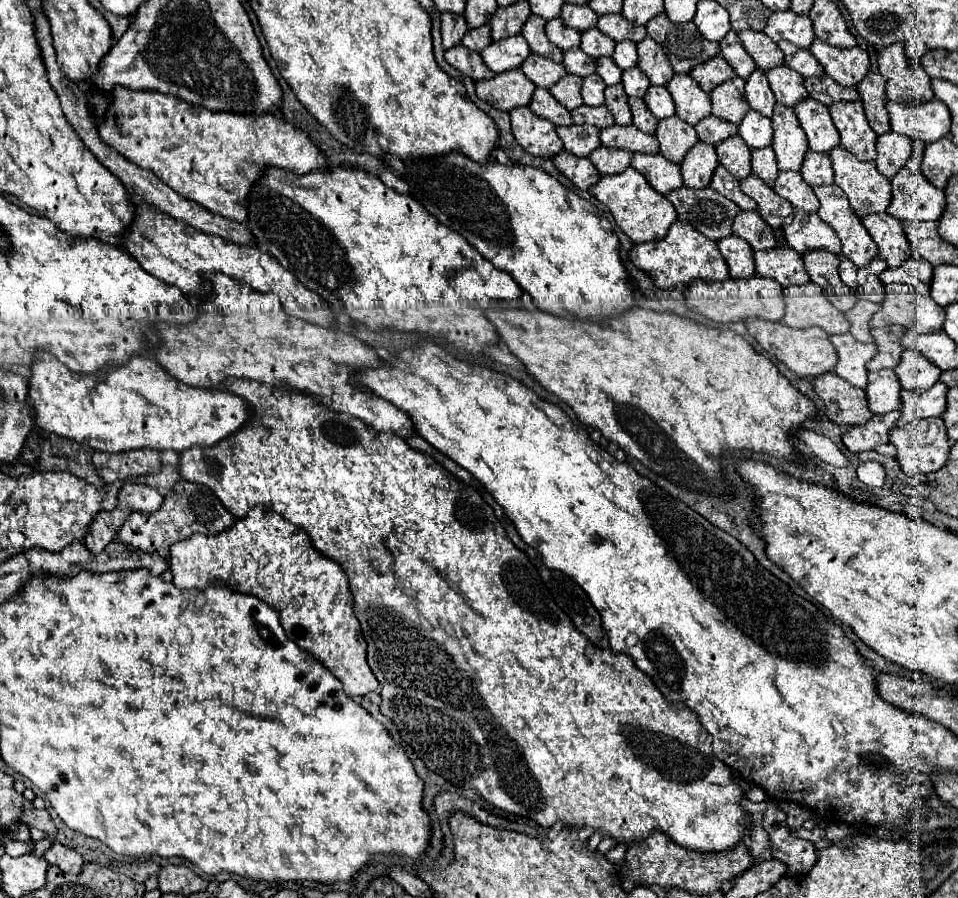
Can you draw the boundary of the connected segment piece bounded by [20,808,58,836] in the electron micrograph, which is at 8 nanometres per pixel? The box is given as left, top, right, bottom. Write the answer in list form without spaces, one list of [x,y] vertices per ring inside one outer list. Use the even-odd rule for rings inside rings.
[[[24,808],[22,816],[20,816],[20,822],[26,824],[26,826],[30,826],[30,828],[38,828],[38,830],[46,832],[48,836],[54,836],[58,832],[56,826],[54,826],[54,822],[52,822],[52,818],[50,818],[50,814],[46,810],[36,810],[36,808],[26,810]]]

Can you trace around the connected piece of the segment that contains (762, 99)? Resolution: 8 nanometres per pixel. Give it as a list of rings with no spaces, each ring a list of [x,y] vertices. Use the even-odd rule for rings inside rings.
[[[754,70],[752,76],[746,82],[746,100],[752,110],[760,112],[762,116],[772,116],[772,108],[776,104],[776,98],[770,90],[768,78],[762,70]]]

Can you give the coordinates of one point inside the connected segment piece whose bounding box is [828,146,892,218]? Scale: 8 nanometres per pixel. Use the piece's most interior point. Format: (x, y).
(868, 192)

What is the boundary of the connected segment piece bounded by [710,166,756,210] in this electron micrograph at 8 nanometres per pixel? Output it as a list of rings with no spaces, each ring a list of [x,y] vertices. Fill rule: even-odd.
[[[718,166],[714,170],[710,188],[714,188],[716,192],[720,192],[722,196],[726,196],[728,200],[732,200],[740,210],[756,210],[756,202],[752,202],[752,198],[748,198],[742,190],[740,190],[740,182],[724,168]]]

